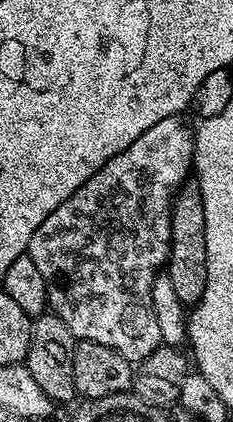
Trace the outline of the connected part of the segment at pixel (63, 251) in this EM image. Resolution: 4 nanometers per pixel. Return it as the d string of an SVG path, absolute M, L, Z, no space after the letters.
M178 114L166 116L166 120L158 120L158 124L154 124L154 128L146 128L146 132L142 132L142 136L138 136L138 140L134 140L134 144L130 144L130 148L118 152L118 156L114 156L105 166L98 168L98 172L94 172L94 176L90 176L90 180L86 180L86 184L82 184L82 188L78 188L78 192L74 192L74 196L70 196L65 202L58 204L58 208L54 208L54 212L50 212L50 216L46 216L46 220L42 220L42 228L38 228L38 232L34 232L28 245L27 254L34 260L38 272L42 272L42 280L46 280L48 310L60 317L62 324L66 324L66 328L70 328L70 332L77 340L106 344L106 348L114 348L114 352L118 352L127 362L133 364L140 363L143 358L150 356L150 352L154 352L162 344L158 318L155 315L154 304L151 302L151 288L156 275L167 267L168 253L172 250L172 201L180 193L181 186L189 181L194 170L192 157L196 151L196 131L193 123L188 123L186 119L187 117Z

